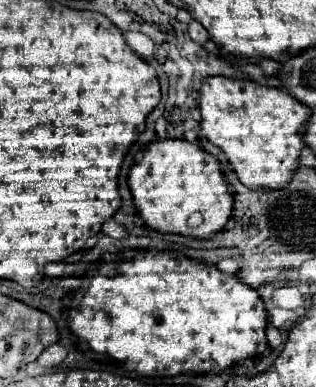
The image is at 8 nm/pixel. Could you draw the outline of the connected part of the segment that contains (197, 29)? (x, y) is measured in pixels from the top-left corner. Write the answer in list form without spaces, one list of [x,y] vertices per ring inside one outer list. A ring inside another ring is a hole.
[[[191,18],[191,22],[189,22],[189,36],[191,36],[191,40],[195,40],[197,44],[205,44],[205,42],[209,40],[207,30],[205,30],[197,20],[193,20],[193,18]]]

